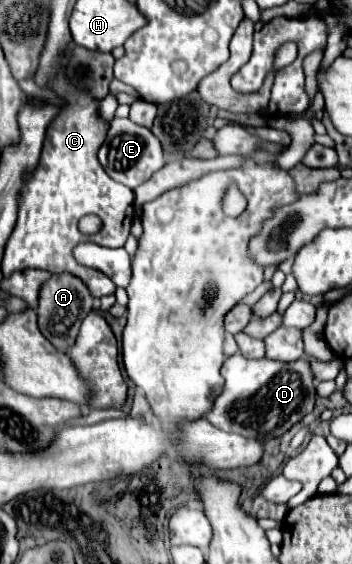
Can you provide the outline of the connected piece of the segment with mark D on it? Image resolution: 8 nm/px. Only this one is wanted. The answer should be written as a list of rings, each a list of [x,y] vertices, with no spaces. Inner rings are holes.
[[[233,354],[223,362],[221,376],[225,378],[225,386],[215,398],[213,408],[205,414],[205,418],[219,430],[235,432],[263,444],[269,438],[279,438],[289,432],[315,408],[317,378],[305,356],[295,362],[277,362],[269,358],[249,360],[241,354]],[[259,390],[261,394],[257,394]]]

